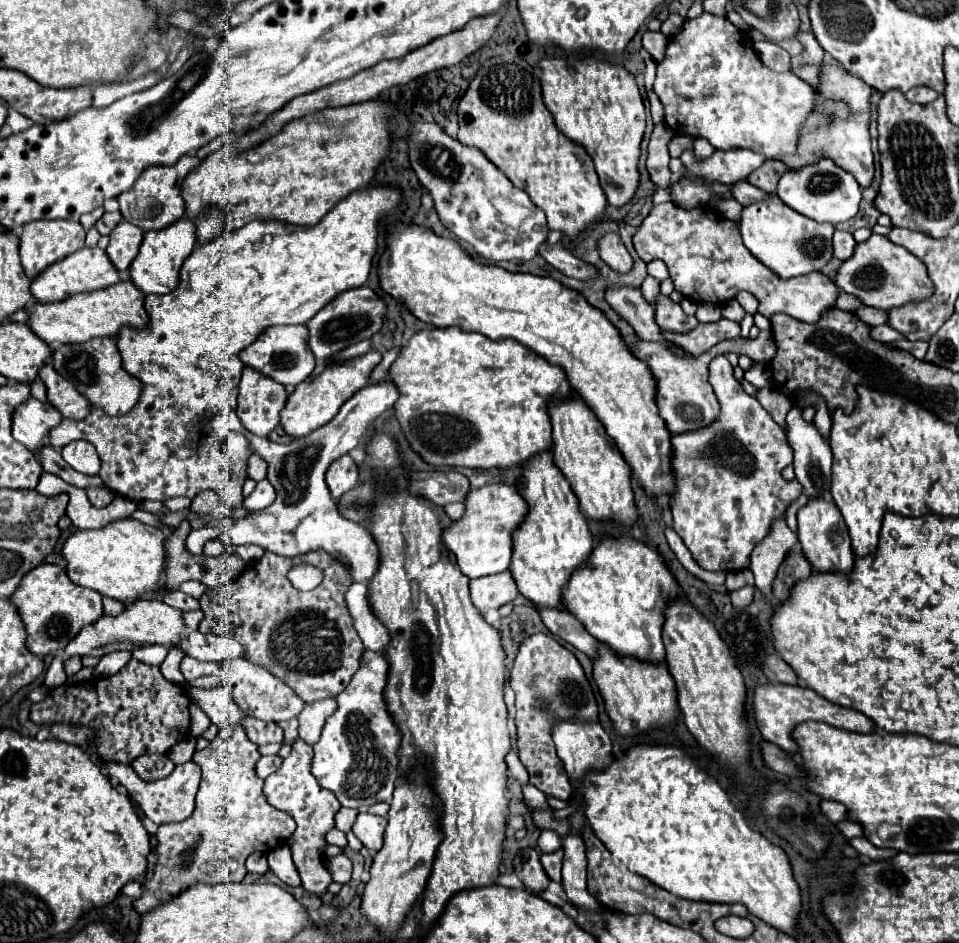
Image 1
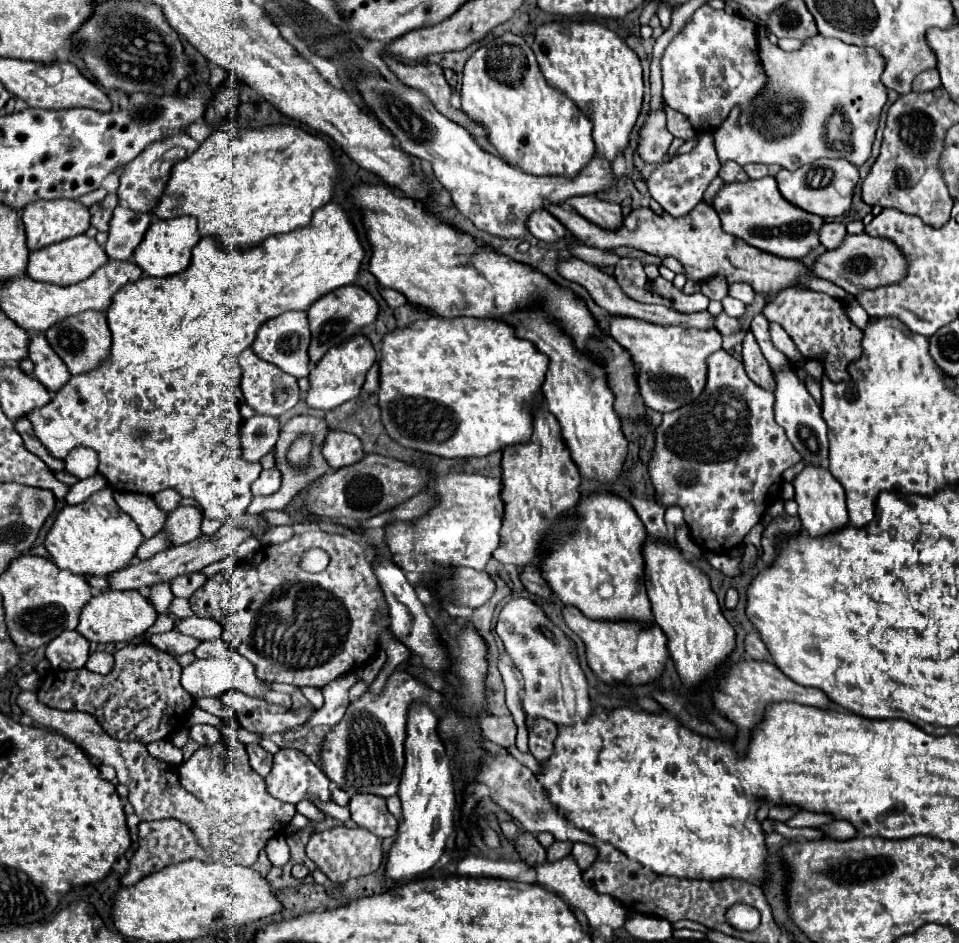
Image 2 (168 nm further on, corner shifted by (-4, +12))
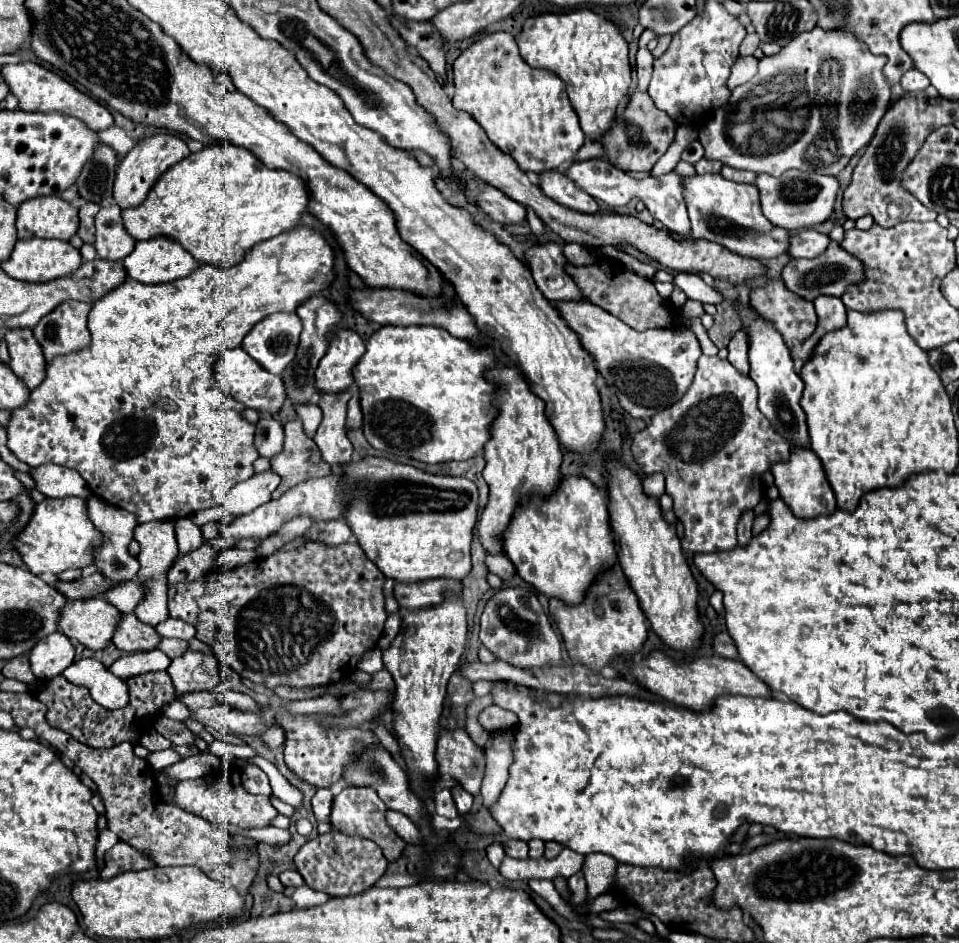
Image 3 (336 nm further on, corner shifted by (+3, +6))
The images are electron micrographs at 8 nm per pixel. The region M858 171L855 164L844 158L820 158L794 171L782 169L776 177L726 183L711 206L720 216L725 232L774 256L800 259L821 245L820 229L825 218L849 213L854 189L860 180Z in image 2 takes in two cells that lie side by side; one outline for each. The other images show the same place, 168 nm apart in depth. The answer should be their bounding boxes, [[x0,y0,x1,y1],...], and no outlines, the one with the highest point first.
[[776,158,860,219],[711,177,825,259]]

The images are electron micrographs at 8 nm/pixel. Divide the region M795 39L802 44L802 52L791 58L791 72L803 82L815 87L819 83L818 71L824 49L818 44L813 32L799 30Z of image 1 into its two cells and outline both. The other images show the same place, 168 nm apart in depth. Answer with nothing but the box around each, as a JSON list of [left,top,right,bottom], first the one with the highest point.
[[791,30,825,68],[791,64,819,87]]

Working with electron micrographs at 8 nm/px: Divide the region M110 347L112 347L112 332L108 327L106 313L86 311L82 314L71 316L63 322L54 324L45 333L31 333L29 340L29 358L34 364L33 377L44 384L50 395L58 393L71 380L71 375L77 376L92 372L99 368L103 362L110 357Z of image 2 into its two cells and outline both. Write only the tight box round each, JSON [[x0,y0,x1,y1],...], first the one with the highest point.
[[45,311,112,376],[29,333,71,395]]

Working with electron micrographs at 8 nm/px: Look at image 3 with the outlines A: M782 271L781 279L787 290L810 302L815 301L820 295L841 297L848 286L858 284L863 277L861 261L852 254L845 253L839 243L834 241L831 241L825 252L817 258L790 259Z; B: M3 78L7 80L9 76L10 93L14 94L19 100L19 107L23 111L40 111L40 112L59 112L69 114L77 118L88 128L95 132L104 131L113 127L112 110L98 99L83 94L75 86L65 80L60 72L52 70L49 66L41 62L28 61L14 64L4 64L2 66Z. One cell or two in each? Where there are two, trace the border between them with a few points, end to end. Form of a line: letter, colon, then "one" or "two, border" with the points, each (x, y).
A: one
B: one

